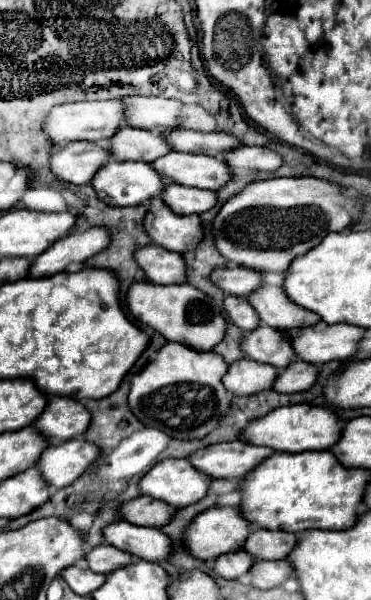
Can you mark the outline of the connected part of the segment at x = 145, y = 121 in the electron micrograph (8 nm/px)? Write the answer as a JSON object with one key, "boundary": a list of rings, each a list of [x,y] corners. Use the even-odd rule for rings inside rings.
{"boundary":[[[125,96],[125,124],[143,130],[155,130],[159,134],[169,132],[179,126],[181,102],[167,98],[145,98],[145,96]]]}

